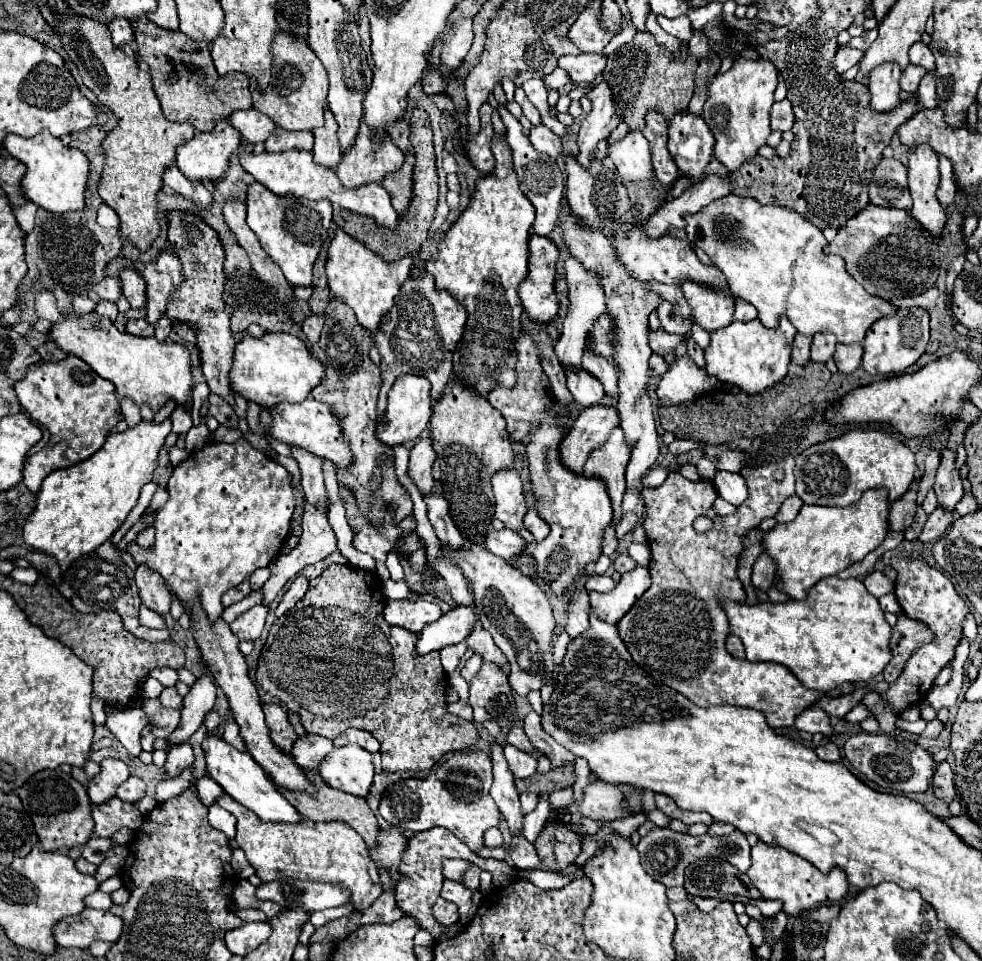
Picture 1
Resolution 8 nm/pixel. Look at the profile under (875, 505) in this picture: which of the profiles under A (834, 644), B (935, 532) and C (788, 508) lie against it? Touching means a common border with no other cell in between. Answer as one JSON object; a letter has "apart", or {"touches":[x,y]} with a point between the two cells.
{"A":{"touches":[812,587]},"B":"apart","C":{"touches":[793,518]}}

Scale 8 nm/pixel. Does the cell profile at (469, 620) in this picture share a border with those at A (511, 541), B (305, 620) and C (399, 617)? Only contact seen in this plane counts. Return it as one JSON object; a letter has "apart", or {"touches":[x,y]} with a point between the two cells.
{"A":"apart","B":{"touches":[421,655]},"C":{"touches":[430,622]}}

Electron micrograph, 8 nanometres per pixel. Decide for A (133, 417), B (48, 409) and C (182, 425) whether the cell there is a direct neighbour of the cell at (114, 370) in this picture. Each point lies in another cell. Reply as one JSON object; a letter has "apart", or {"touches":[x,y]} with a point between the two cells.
{"A":{"touches":[131,401]},"B":{"touches":[96,373]},"C":{"touches":[185,407]}}

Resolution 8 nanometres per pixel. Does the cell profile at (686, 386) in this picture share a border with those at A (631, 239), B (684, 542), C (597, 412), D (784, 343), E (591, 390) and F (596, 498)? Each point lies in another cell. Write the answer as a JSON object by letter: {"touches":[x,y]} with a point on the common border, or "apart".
{"A":"apart","B":"apart","C":"apart","D":{"touches":[710,375]},"E":"apart","F":"apart"}

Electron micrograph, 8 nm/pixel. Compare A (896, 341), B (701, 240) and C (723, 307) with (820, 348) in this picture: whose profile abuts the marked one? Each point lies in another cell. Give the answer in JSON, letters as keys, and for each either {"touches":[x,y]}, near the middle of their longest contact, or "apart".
{"A":"apart","B":{"touches":[827,332]},"C":"apart"}

